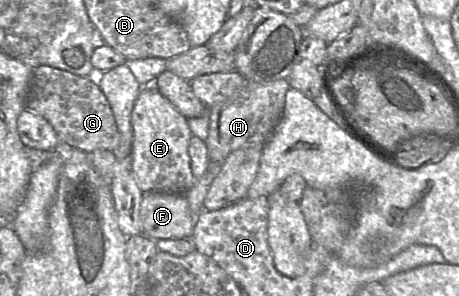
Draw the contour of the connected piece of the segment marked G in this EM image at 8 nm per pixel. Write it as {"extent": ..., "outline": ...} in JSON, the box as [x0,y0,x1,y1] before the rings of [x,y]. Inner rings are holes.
{"extent":[25,65,120,152],"outline":[[[41,65],[33,70],[25,108],[45,118],[60,136],[61,143],[92,152],[110,150],[120,142],[120,135],[110,104],[97,81],[89,77]]]}

